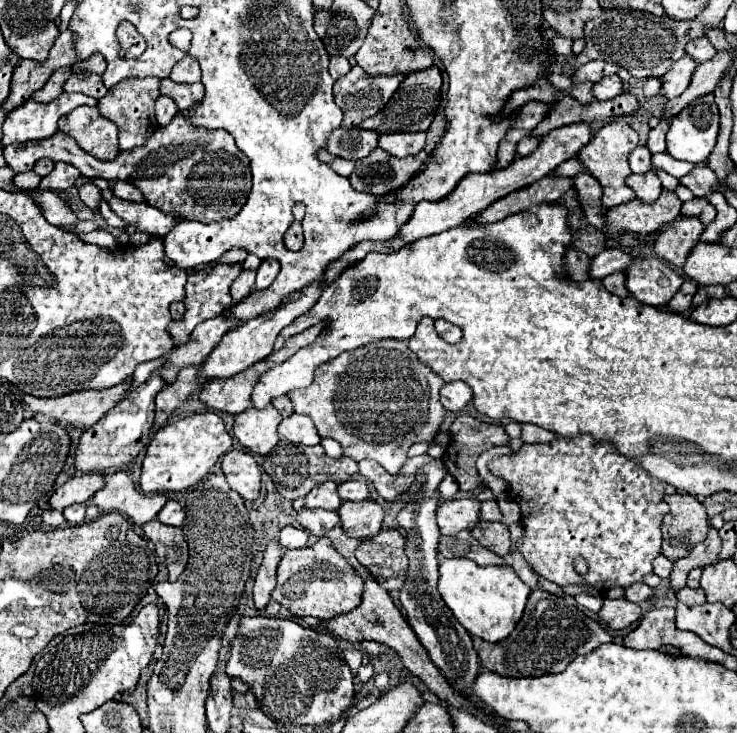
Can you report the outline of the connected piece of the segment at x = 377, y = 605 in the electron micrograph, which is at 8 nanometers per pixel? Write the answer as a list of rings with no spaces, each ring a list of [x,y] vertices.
[[[367,578],[367,580],[365,580],[363,602],[361,602],[351,614],[341,614],[339,618],[329,620],[325,628],[327,628],[327,632],[331,632],[333,636],[337,636],[337,638],[341,638],[341,640],[355,642],[355,636],[361,634],[363,640],[375,640],[375,642],[381,642],[381,644],[393,648],[393,650],[399,654],[399,658],[403,660],[405,668],[407,668],[411,674],[419,676],[433,694],[437,694],[441,700],[451,702],[453,706],[459,706],[459,708],[463,708],[463,710],[469,710],[467,702],[463,702],[463,698],[459,698],[459,694],[455,694],[455,690],[451,690],[451,686],[447,686],[445,678],[435,670],[435,666],[433,666],[433,662],[427,658],[427,652],[423,650],[419,638],[415,636],[415,632],[411,630],[411,626],[405,622],[405,618],[401,616],[401,612],[395,608],[395,604],[391,602],[387,590],[383,590],[373,578]]]

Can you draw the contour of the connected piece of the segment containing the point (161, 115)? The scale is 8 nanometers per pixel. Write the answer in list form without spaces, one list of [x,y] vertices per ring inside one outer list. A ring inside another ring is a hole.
[[[161,96],[161,98],[157,100],[157,104],[155,104],[155,114],[157,114],[159,126],[167,126],[177,112],[179,112],[179,110],[177,110],[175,102],[171,102],[171,98],[167,98],[167,96]]]

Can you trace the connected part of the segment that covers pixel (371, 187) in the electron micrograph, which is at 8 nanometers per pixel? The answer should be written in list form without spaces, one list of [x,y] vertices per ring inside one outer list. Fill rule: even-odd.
[[[375,148],[367,158],[355,162],[355,168],[349,176],[353,190],[383,196],[395,192],[407,180],[411,180],[417,170],[427,162],[429,154],[423,150],[415,156],[395,158],[385,150]]]

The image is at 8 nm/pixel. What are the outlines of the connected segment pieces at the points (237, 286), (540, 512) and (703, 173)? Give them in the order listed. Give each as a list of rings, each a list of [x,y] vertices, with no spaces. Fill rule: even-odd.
[[[241,270],[241,274],[231,284],[231,296],[233,302],[241,302],[249,294],[255,292],[255,272],[253,270]]]
[[[581,434],[577,438],[555,438],[549,444],[523,444],[517,452],[509,452],[509,454],[497,458],[497,460],[491,460],[487,468],[489,468],[491,474],[495,474],[497,478],[501,478],[501,480],[507,482],[509,496],[513,500],[517,500],[517,504],[521,506],[521,522],[519,524],[523,528],[523,536],[521,536],[521,542],[515,544],[515,548],[523,554],[523,558],[535,568],[535,572],[539,576],[551,580],[557,586],[571,586],[571,584],[575,584],[575,586],[591,586],[591,588],[597,588],[597,590],[601,590],[605,594],[607,590],[615,588],[615,586],[627,588],[627,586],[631,586],[635,582],[641,582],[643,576],[647,576],[647,574],[653,572],[651,570],[651,562],[661,552],[661,520],[663,520],[663,516],[669,510],[669,506],[663,500],[667,482],[663,482],[659,478],[653,478],[649,472],[645,472],[641,468],[641,464],[635,458],[627,458],[627,456],[619,454],[611,442],[599,442],[591,434]],[[577,556],[583,556],[587,560],[587,564],[589,564],[589,570],[583,576],[577,574],[575,568],[573,568],[573,560]]]
[[[699,164],[687,176],[683,176],[679,182],[681,182],[681,186],[689,188],[695,196],[707,196],[707,194],[713,192],[717,176],[709,166]]]

